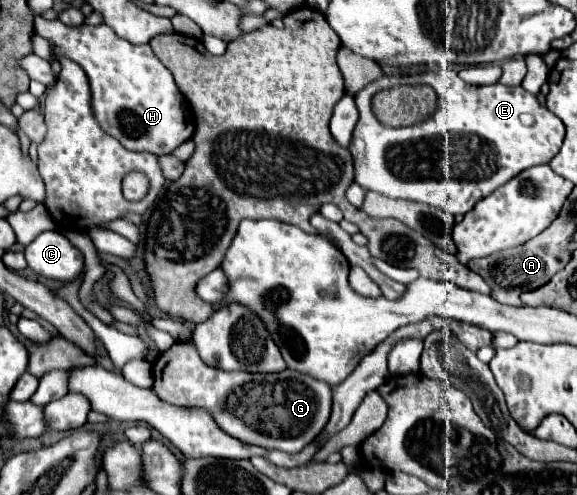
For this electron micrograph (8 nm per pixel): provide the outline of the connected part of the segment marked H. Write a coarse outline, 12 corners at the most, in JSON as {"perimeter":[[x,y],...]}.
{"perimeter":[[36,17],[90,81],[100,127],[168,155],[192,111],[150,45]]}

